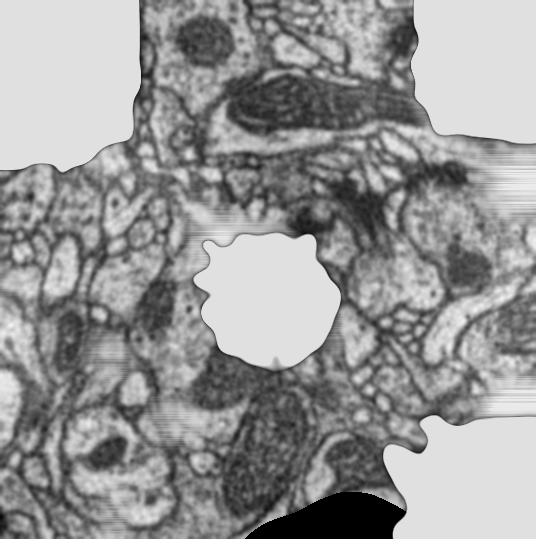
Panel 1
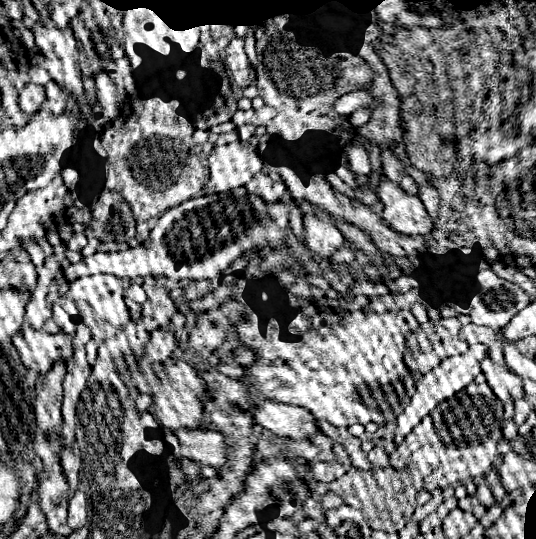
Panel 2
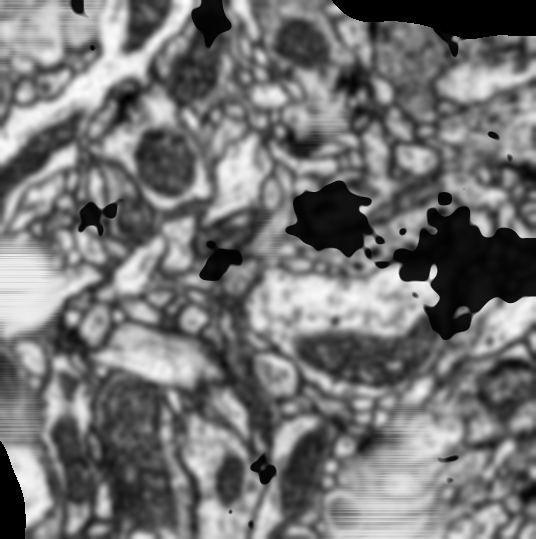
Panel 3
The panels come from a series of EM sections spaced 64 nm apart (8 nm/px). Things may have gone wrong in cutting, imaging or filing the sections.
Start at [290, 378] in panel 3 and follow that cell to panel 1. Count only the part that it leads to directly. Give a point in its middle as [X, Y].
[360, 339]

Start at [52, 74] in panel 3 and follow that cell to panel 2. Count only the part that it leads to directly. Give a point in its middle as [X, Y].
[56, 102]

